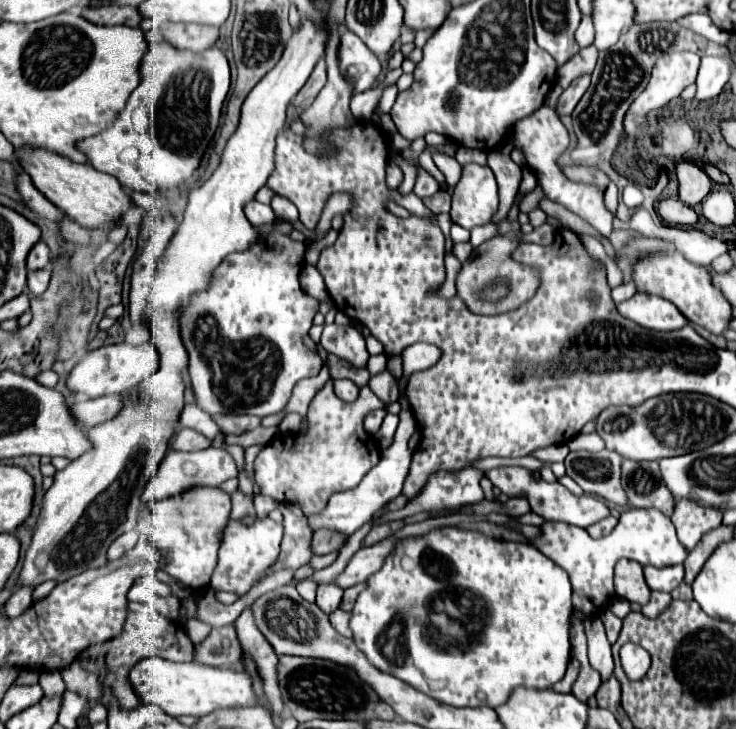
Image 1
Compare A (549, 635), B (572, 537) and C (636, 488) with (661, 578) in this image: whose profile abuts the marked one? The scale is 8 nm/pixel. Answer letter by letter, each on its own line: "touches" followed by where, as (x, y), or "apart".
A: apart
B: touches (662, 567)
C: apart

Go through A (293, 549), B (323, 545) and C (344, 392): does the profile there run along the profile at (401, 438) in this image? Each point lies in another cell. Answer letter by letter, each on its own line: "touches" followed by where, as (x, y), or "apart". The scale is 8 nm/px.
A: touches (309, 524)
B: touches (332, 530)
C: apart

